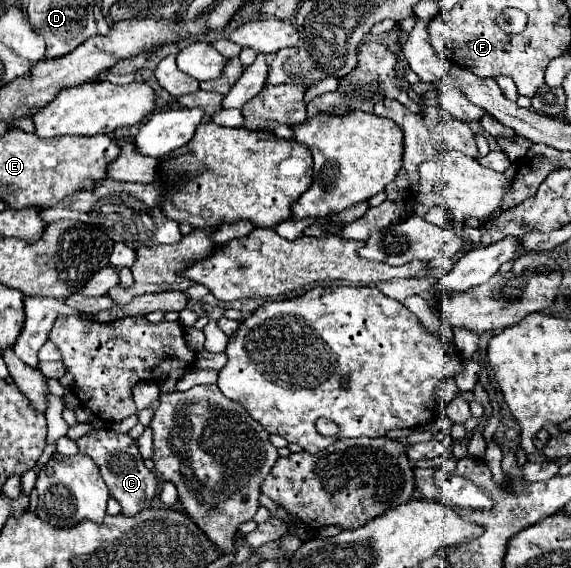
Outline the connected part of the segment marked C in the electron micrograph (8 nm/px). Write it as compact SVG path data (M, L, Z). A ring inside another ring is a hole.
M99 429L90 430L82 438L78 438L76 444L78 444L80 454L90 456L98 464L100 474L102 474L110 494L122 506L124 516L134 516L134 514L138 514L138 510L150 508L150 502L152 502L156 488L158 488L158 478L154 476L154 472L150 472L144 466L144 458L140 454L138 442L134 438L130 438L128 434L114 432L114 430Z

